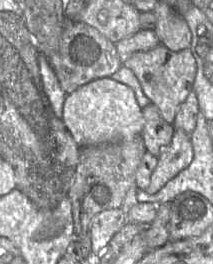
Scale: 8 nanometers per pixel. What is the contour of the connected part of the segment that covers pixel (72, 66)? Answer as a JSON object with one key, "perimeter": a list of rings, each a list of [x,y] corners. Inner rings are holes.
{"perimeter":[[[67,20],[58,50],[51,56],[49,62],[62,90],[67,95],[93,80],[109,78],[122,66],[115,44],[94,27],[82,22]]]}

